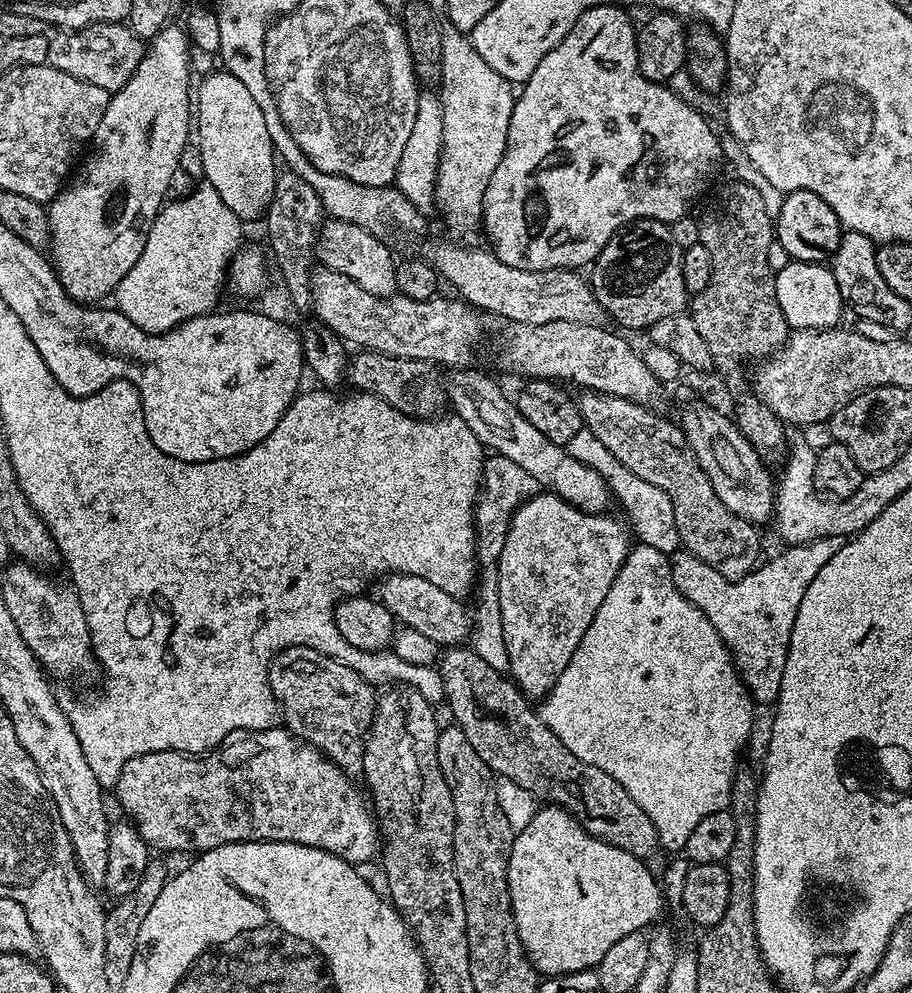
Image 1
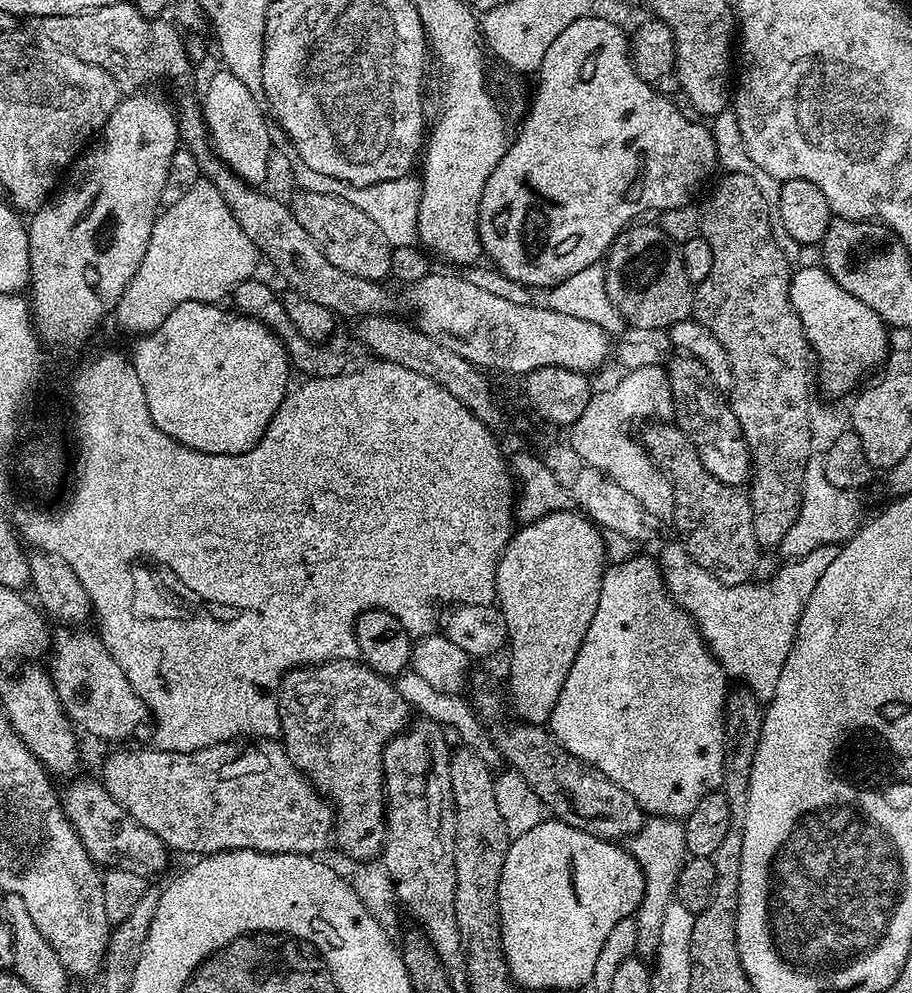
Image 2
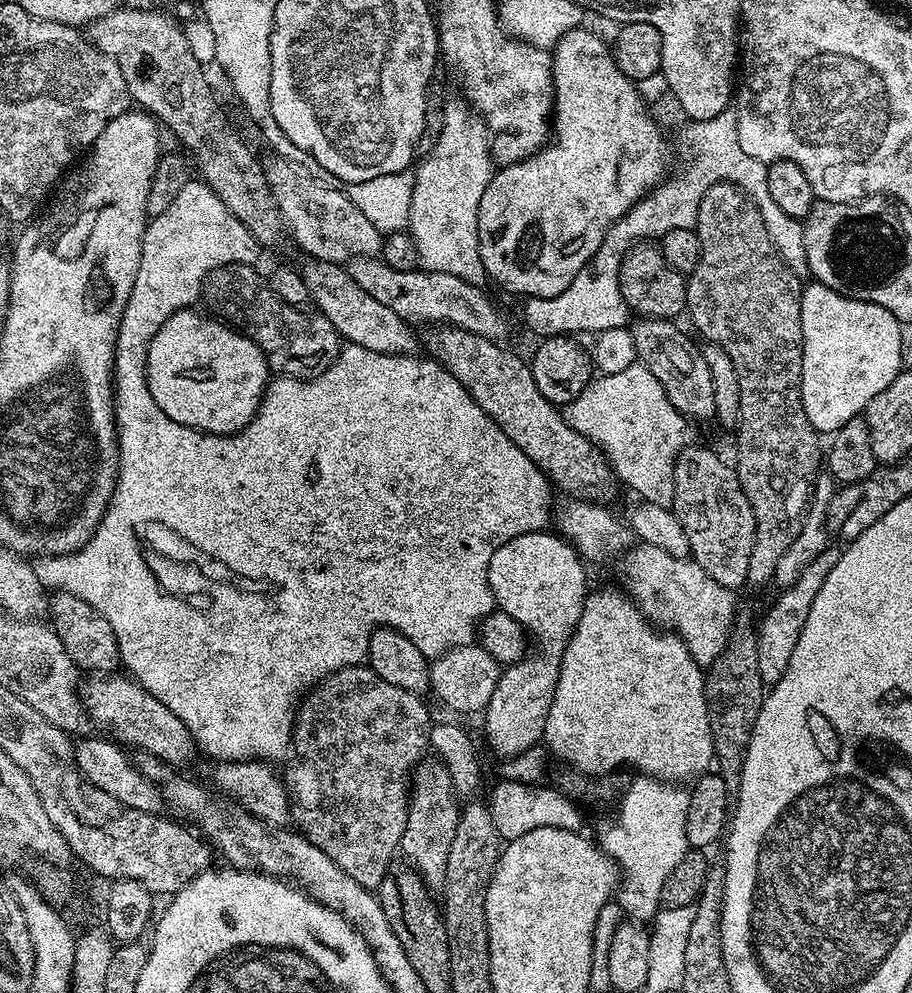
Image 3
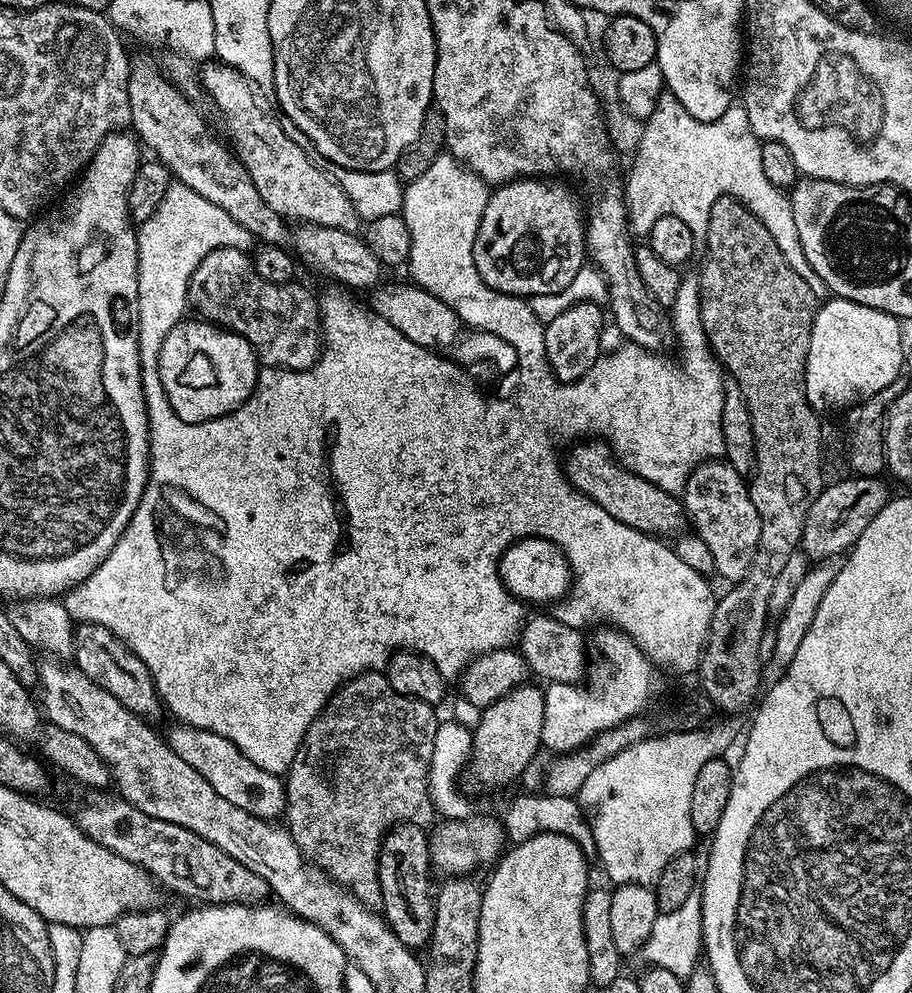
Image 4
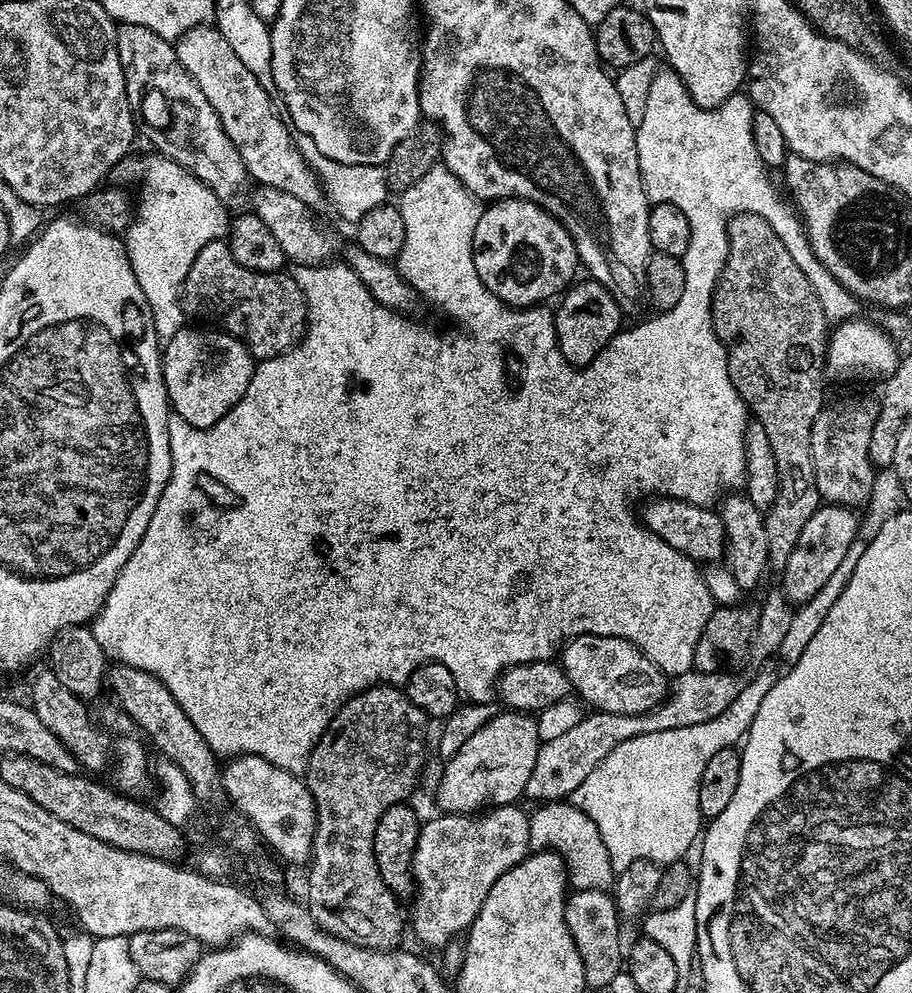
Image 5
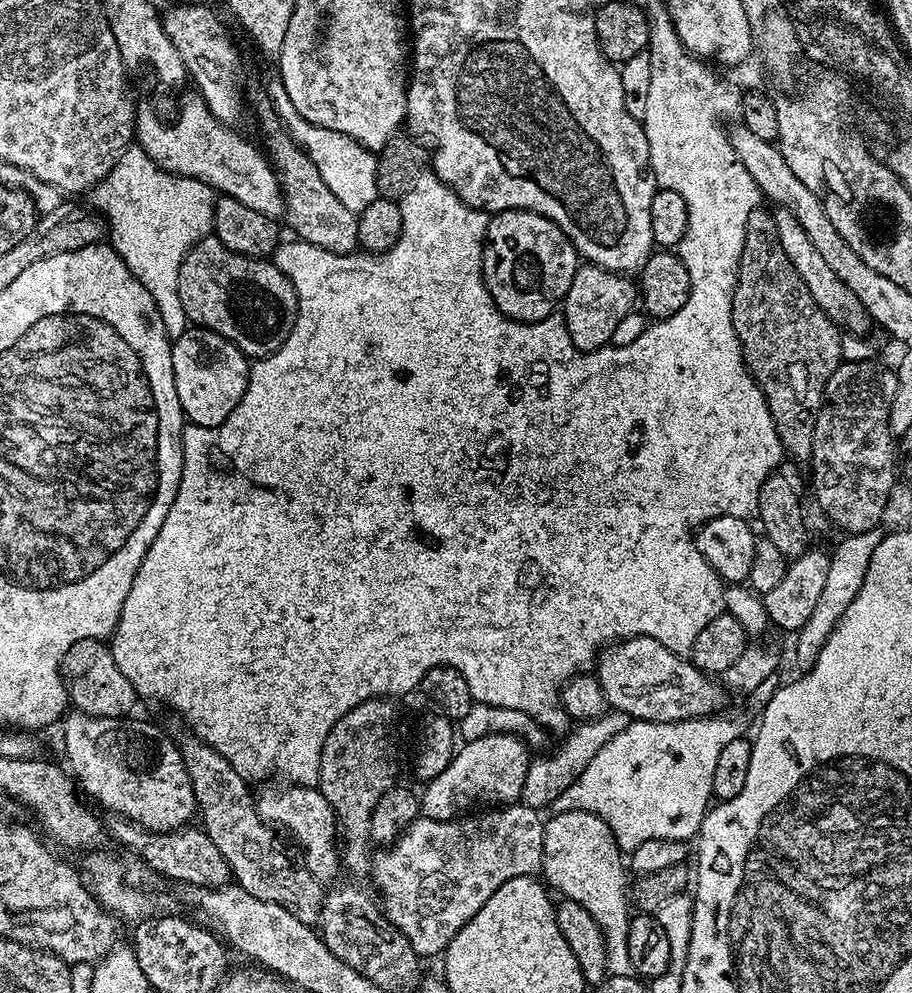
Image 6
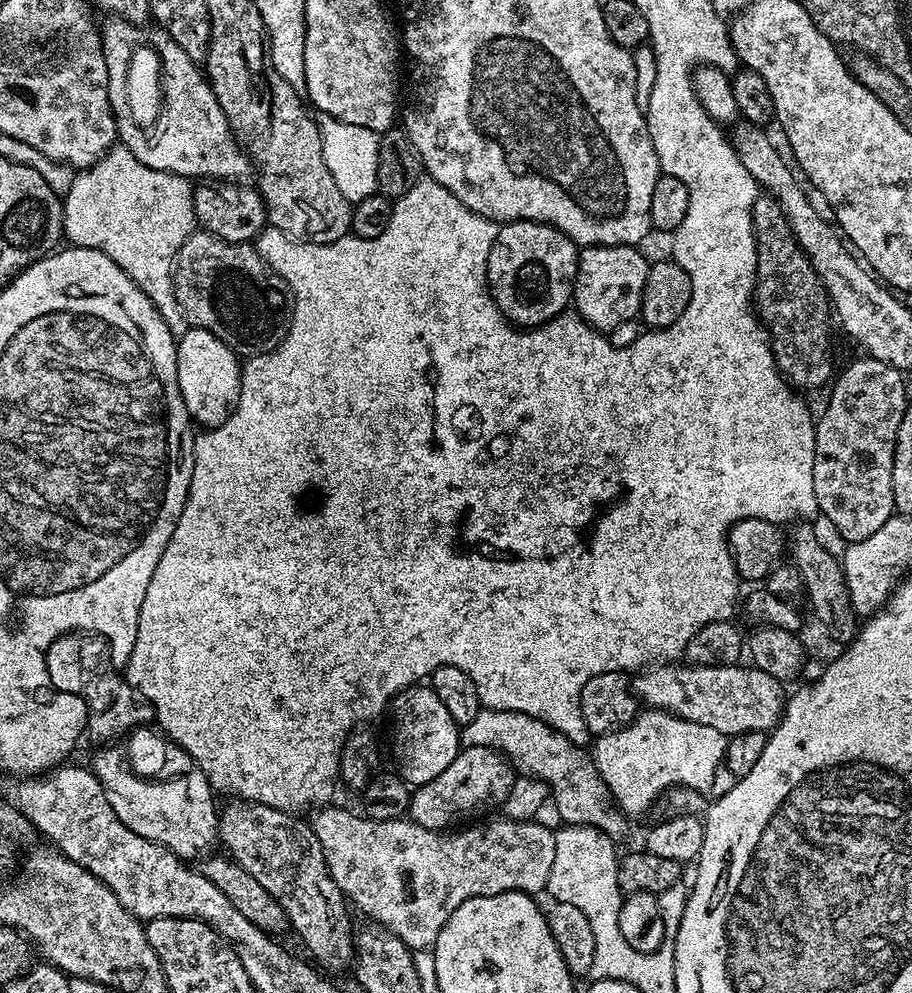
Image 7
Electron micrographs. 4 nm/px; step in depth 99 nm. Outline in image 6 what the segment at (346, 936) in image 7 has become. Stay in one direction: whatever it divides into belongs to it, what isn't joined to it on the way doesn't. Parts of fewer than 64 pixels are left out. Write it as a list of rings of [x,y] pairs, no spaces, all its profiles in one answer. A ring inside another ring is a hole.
[[[189,738],[189,740],[183,741],[181,739],[178,747],[186,762],[190,782],[194,786],[194,798],[198,805],[198,820],[201,820],[199,823],[202,825],[202,831],[210,838],[210,842],[214,842],[214,846],[218,846],[218,850],[222,852],[222,858],[226,858],[228,868],[232,871],[238,887],[246,890],[246,894],[254,894],[254,898],[258,898],[262,902],[274,902],[278,906],[290,910],[290,914],[294,914],[294,918],[298,918],[298,922],[315,925],[320,918],[320,907],[324,904],[325,889],[322,887],[321,881],[309,874],[307,868],[301,866],[297,861],[296,865],[288,857],[283,842],[276,837],[277,829],[256,812],[253,797],[251,795],[248,797],[249,781],[244,780],[238,774],[238,770],[234,770],[234,766],[230,766],[230,762],[226,762],[226,758],[222,758],[222,754],[218,754],[204,740]]]

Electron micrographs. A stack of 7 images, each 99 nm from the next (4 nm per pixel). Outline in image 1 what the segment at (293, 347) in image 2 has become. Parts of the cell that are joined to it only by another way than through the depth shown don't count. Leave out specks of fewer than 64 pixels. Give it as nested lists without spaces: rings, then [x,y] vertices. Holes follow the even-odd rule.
[[[360,350],[346,367],[346,380],[353,389],[382,398],[394,410],[417,418],[435,418],[446,408],[446,384],[440,380],[441,369],[426,360],[394,358],[390,354]]]

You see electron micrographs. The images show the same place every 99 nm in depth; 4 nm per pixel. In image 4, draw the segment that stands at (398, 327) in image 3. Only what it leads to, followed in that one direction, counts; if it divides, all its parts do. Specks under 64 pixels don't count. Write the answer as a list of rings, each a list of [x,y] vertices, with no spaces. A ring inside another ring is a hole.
[[[133,59],[131,61],[128,70],[128,97],[132,111],[131,131],[135,133],[139,143],[147,151],[148,148],[152,151],[149,153],[155,159],[161,160],[171,170],[173,177],[179,183],[194,190],[194,194],[202,194],[202,198],[206,198],[206,202],[214,202],[214,206],[226,210],[226,214],[230,214],[230,218],[234,218],[234,222],[238,222],[238,226],[245,228],[253,238],[259,238],[265,244],[284,246],[289,243],[290,228],[287,228],[289,225],[286,223],[285,217],[279,216],[277,212],[270,210],[270,206],[266,206],[266,202],[262,202],[262,194],[258,194],[247,168],[233,159],[230,152],[230,157],[228,157],[223,142],[208,129],[203,114],[196,109],[197,105],[186,99],[157,65],[155,68],[148,60]]]

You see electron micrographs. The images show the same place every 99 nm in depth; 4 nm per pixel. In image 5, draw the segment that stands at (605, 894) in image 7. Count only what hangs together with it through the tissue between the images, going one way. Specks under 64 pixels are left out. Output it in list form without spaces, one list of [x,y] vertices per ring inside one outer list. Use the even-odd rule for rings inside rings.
[[[566,800],[543,803],[536,809],[538,810],[533,811],[529,817],[530,842],[537,849],[551,850],[562,857],[568,871],[569,885],[573,889],[611,889],[614,884],[614,873],[610,854],[606,850],[606,845],[602,843],[602,834],[599,833],[598,826],[594,825],[590,816]]]

